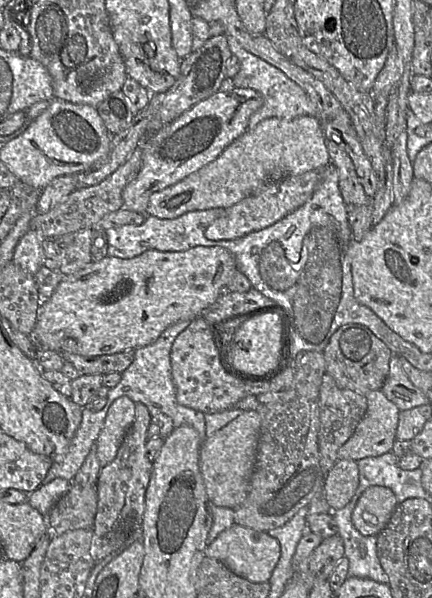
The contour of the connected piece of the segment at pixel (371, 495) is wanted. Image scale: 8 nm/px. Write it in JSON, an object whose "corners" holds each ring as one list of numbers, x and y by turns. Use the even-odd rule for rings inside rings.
{"corners":[[371,486,360,496,353,510,353,525,364,536,377,536,389,523,397,505,391,489]]}

